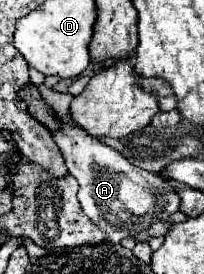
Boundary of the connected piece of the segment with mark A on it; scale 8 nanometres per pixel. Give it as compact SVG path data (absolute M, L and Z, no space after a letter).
M39 86L39 92L45 104L59 118L61 126L51 134L65 158L69 174L79 182L79 202L91 222L107 232L109 242L113 244L119 244L127 236L133 236L139 242L147 242L151 236L163 236L171 226L167 216L179 210L179 196L169 182L159 174L151 174L133 166L117 150L91 138L85 130L73 124L69 116L69 102L73 96L69 92L63 94L47 86Z

